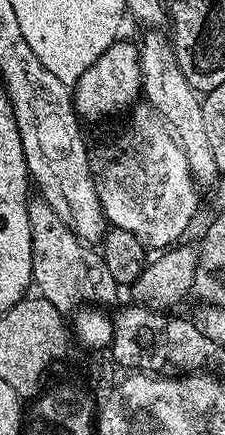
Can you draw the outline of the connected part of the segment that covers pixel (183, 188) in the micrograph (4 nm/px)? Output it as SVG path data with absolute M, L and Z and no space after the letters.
M135 104L126 119L126 126L111 141L90 149L90 170L96 183L96 195L100 195L100 207L113 228L132 231L147 250L165 251L179 244L185 238L182 236L186 228L193 223L198 213L199 186L190 174L188 159L184 159L184 151L174 138L170 124L152 106Z

